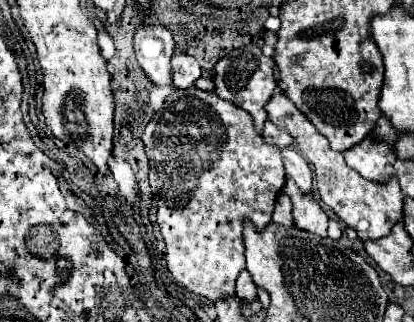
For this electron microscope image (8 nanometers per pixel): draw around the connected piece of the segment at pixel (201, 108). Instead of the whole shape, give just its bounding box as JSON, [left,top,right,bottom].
[141,87,285,303]

